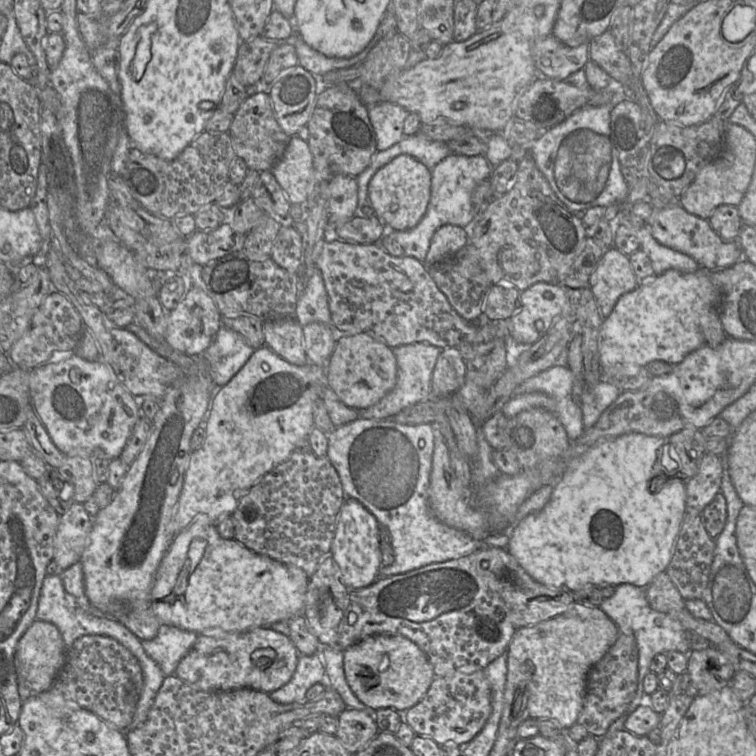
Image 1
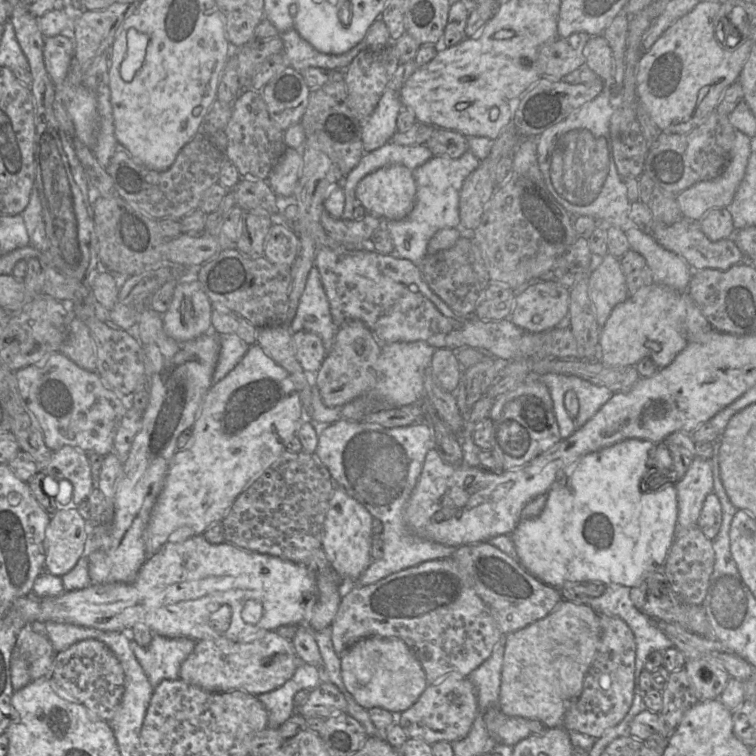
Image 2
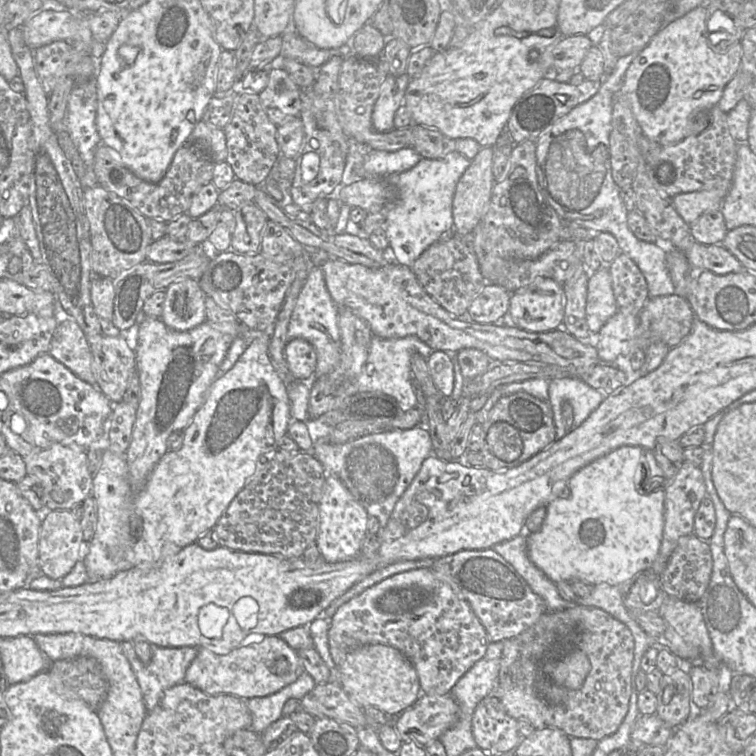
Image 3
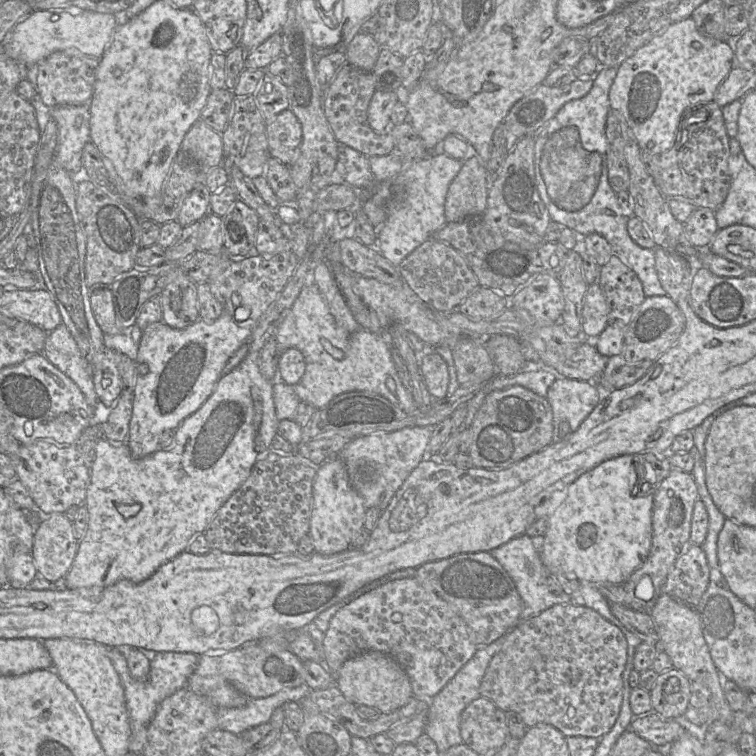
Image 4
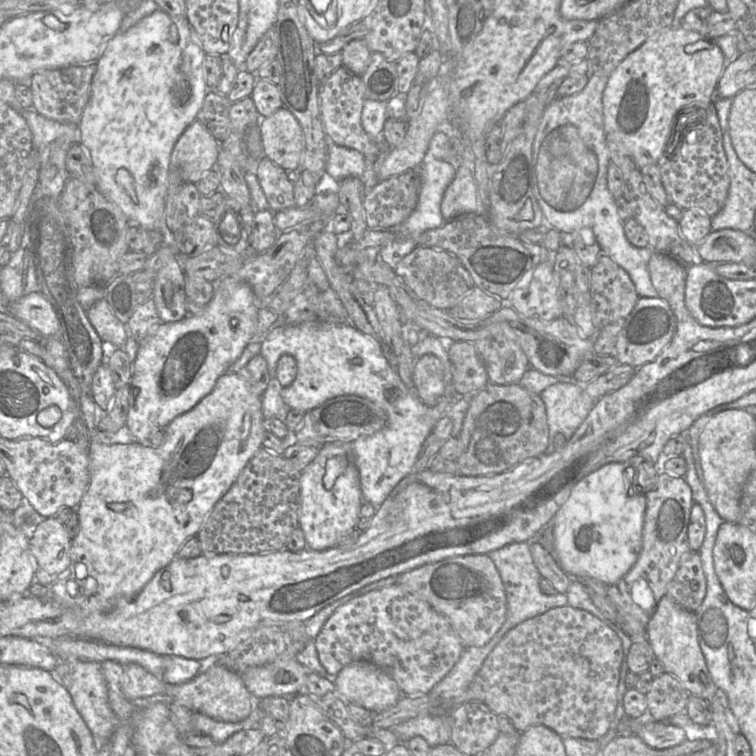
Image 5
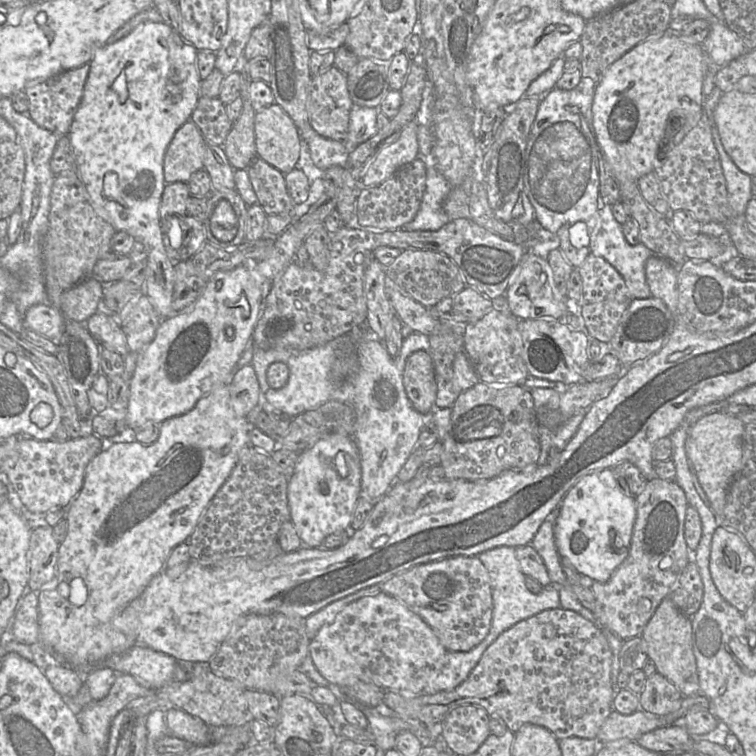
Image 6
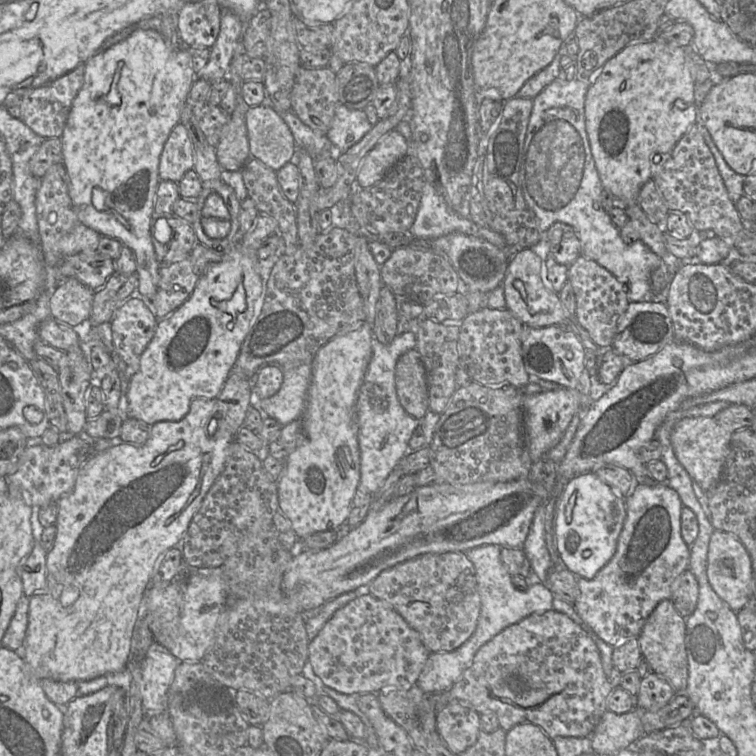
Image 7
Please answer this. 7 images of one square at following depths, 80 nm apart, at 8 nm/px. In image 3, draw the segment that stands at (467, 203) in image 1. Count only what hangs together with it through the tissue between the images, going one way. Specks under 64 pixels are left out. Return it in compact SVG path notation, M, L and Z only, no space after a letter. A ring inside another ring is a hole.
M349 139L348 152L346 156L346 163L344 169L344 176L360 176L363 178L379 178L391 185L394 189L393 199L387 203L384 209L381 209L379 213L384 215L384 221L382 228L384 229L387 239L389 241L389 253L391 260L394 262L411 267L415 260L433 243L443 239L447 234L450 234L453 229L453 214L452 214L452 202L457 183L466 169L469 167L471 160L453 151L448 153L442 158L429 159L422 158L414 167L408 171L396 173L385 177L373 177L363 173L363 159L364 155L371 150L364 150L359 146L358 141L355 139Z

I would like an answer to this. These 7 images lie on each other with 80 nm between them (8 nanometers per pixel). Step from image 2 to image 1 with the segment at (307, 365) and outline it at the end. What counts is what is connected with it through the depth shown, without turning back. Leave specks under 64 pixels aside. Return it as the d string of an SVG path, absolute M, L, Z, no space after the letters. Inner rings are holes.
M313 322L303 327L303 336L308 363L326 366L335 348L335 330L331 326Z

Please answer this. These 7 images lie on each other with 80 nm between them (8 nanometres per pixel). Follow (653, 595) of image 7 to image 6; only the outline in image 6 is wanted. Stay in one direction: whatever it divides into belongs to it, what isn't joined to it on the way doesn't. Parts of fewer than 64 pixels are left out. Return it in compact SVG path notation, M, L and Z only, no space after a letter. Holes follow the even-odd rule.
M657 476L648 481L636 499L636 519L626 559L606 582L594 582L590 588L596 598L592 613L604 629L626 640L641 636L645 626L663 599L669 597L684 568L691 561L684 524L688 502L683 489L675 481ZM642 598L651 601L650 609L640 606Z

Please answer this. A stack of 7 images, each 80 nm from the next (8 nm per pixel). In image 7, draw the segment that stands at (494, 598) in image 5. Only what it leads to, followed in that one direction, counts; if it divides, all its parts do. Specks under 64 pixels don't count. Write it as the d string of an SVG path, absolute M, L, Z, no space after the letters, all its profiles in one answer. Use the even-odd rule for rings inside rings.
M464 552L427 553L398 563L383 570L363 589L363 594L368 593L388 602L419 633L431 653L460 647L475 631L481 611L475 568Z

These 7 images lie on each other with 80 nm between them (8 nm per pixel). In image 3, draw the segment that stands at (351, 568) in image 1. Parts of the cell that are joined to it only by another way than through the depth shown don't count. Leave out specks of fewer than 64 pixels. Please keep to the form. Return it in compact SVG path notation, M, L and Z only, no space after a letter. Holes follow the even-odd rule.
M327 474L319 507L319 531L316 544L322 559L335 563L353 559L361 553L369 514L347 487L334 475Z

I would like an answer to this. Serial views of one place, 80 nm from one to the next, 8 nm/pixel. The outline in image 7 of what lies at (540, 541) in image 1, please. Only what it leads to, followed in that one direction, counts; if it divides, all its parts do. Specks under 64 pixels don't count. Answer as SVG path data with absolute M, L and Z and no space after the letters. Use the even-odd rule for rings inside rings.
M593 472L583 473L570 480L556 503L554 517L556 547L566 568L577 577L594 578L614 556L625 519L625 497L617 495Z

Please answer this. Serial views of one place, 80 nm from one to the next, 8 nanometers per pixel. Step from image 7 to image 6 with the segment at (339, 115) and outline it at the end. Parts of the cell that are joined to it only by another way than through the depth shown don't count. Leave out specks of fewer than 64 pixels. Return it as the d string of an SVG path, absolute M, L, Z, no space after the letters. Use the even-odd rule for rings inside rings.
M353 105L350 110L348 133L343 142L350 153L356 146L378 132L378 108Z

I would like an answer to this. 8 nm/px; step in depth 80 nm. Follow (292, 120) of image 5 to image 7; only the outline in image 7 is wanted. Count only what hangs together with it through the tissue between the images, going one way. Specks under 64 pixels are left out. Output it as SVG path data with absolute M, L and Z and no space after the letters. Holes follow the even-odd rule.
M272 106L250 107L246 113L246 126L252 158L260 160L275 172L291 162L293 158L295 159L297 145L294 137L287 124Z

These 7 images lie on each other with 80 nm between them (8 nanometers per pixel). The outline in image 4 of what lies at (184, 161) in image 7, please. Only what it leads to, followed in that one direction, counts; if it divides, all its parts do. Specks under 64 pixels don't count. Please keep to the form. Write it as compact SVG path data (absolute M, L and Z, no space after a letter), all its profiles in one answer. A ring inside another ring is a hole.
M200 119L185 134L180 151L195 158L208 171L224 162L222 134Z

